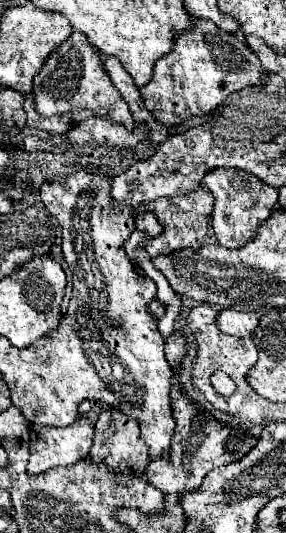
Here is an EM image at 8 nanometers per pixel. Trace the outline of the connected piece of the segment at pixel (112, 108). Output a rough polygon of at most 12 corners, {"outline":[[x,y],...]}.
{"outline":[[75,31],[33,79],[43,117],[133,125],[99,49]]}

